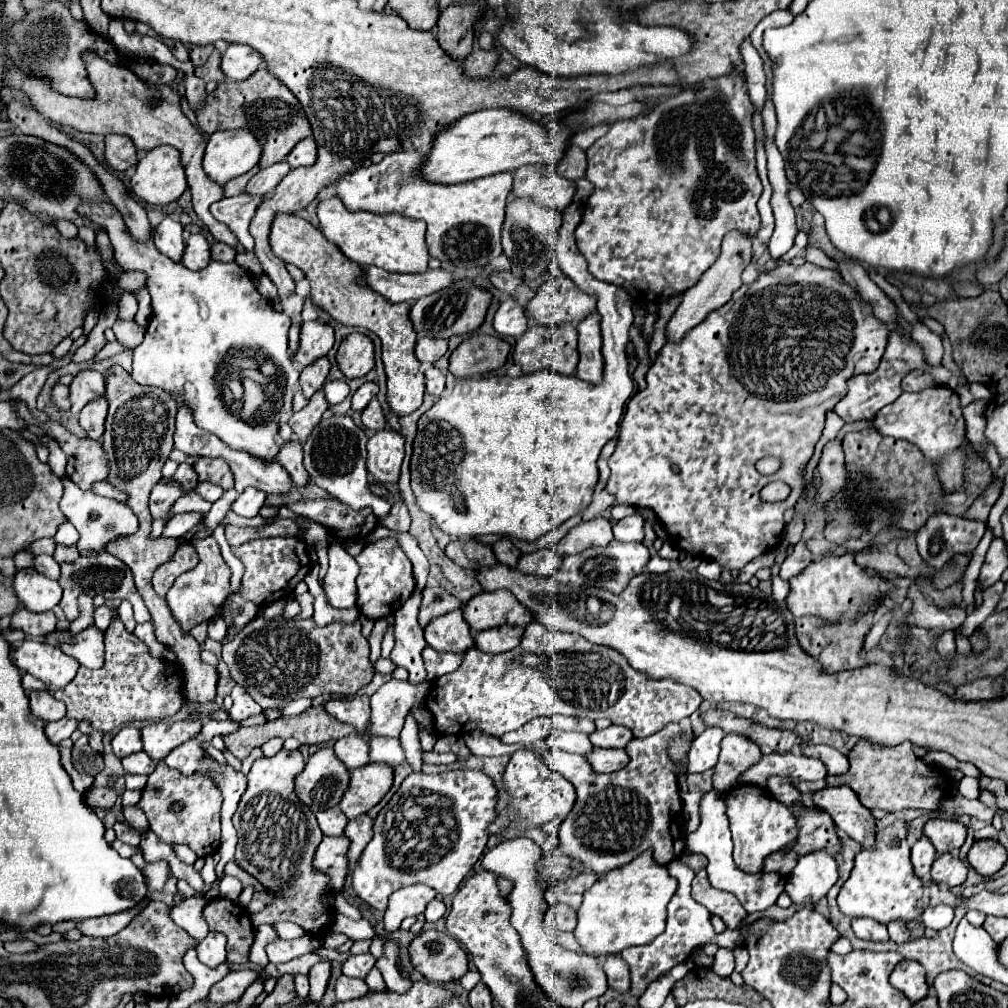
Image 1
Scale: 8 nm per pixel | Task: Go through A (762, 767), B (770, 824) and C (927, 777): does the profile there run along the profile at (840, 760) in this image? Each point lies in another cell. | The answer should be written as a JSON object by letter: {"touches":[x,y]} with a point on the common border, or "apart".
{"A":{"touches":[816,758]},"B":"apart","C":{"touches":[843,772]}}

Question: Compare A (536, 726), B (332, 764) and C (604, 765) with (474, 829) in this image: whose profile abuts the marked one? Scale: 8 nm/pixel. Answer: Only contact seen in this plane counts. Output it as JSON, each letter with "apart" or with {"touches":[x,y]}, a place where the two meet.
{"A":"apart","B":"apart","C":"apart"}

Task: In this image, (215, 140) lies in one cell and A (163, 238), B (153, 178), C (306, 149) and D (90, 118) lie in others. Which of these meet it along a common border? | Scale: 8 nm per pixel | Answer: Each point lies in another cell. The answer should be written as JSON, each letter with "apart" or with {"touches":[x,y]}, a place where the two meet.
{"A":"apart","B":"apart","C":"apart","D":{"touches":[204,169]}}

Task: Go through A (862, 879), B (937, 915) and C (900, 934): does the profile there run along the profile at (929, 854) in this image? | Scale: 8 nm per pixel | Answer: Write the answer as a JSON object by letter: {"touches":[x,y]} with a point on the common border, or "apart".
{"A":{"touches":[912,864]},"B":"apart","C":"apart"}

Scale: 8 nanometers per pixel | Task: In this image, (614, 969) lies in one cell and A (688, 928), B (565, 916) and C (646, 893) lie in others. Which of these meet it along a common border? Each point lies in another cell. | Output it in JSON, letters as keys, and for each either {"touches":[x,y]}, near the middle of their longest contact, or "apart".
{"A":{"touches":[629,970]},"B":"apart","C":{"touches":[611,954]}}

